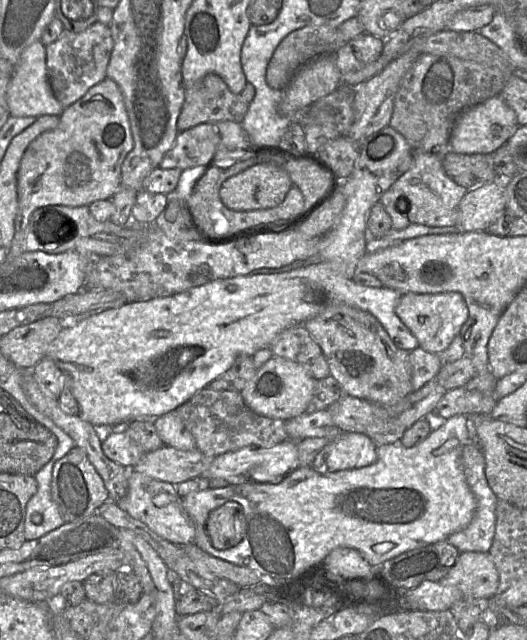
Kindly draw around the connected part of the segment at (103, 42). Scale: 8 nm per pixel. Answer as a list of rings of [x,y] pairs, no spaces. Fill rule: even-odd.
[[[98,20],[80,33],[63,30],[46,49],[46,70],[55,98],[64,107],[72,105],[94,85],[107,77],[106,69],[113,47],[109,26]]]

